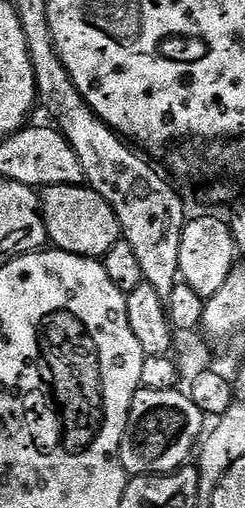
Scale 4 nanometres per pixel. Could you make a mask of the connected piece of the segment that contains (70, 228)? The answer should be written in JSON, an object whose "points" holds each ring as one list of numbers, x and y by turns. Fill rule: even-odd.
{"points":[[48,186,41,191,40,197,46,237,57,249,101,260,105,258,108,248,122,238,120,220,116,220,112,204,108,204,104,196,89,186]]}

